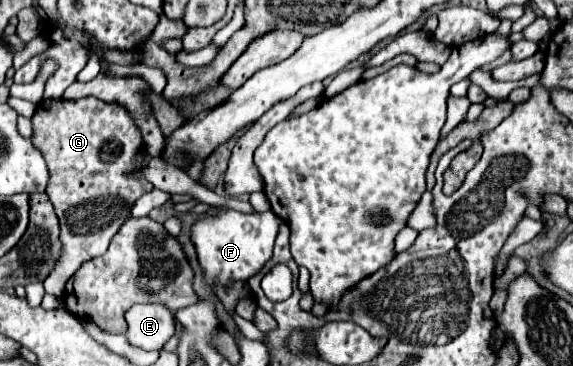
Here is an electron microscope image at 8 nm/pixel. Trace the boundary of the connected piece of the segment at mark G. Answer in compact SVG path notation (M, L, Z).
M86 96L80 100L42 100L32 116L32 128L32 144L42 152L48 166L50 180L46 194L50 196L50 202L60 216L60 236L64 246L62 256L58 258L58 266L44 280L44 288L48 294L62 296L70 276L82 266L82 262L106 252L116 230L128 220L136 200L142 194L150 192L154 186L144 176L134 176L138 172L134 160L140 152L146 150L146 144L142 140L142 130L134 124L134 116L130 116L130 112L126 112L126 108L122 108L120 104L104 102L94 96Z

